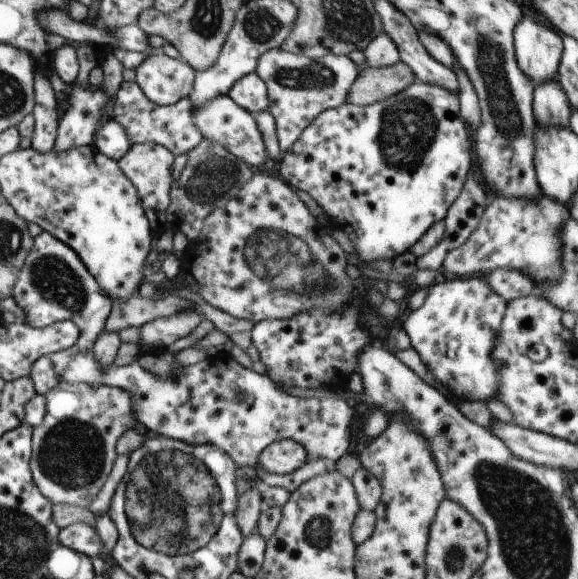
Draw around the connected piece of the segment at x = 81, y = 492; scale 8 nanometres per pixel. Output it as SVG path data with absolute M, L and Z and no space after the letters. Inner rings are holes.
M65 382L55 386L46 395L46 406L44 422L32 433L33 481L43 497L47 498L52 505L88 508L111 474L113 463L118 456L115 451L117 440L123 432L136 428L131 396L129 392L118 387Z

